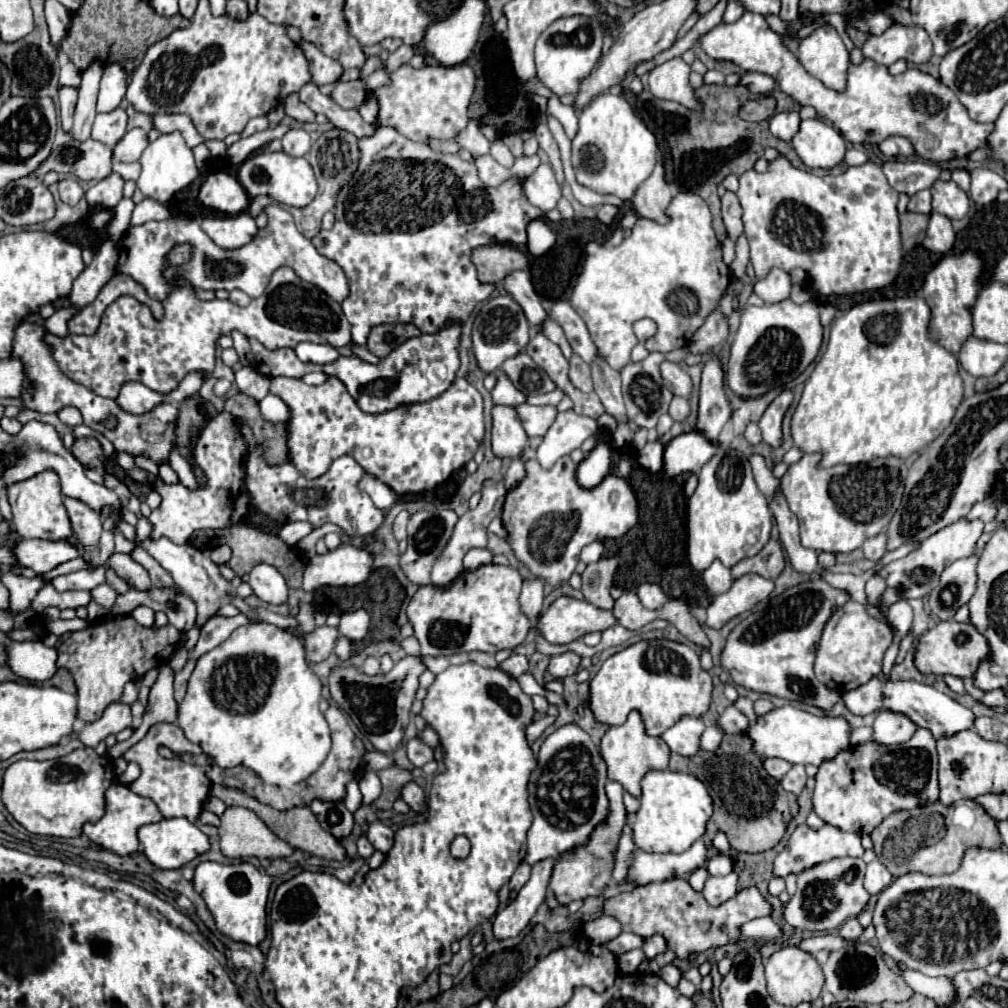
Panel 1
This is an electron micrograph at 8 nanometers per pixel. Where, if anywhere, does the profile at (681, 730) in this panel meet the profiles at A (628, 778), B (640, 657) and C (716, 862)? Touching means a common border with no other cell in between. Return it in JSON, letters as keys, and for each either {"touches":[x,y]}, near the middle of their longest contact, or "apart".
{"A":{"touches":[666,744]},"B":{"touches":[678,720]},"C":"apart"}

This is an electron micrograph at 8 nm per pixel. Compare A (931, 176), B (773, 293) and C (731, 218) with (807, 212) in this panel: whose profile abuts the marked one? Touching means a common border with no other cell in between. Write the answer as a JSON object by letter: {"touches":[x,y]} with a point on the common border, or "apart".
{"A":{"touches":[887,180]},"B":{"touches":[770,269]},"C":{"touches":[742,211]}}

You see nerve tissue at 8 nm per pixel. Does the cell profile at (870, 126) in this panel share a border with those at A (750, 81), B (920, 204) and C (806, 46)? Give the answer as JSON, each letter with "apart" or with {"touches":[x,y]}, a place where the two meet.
{"A":{"touches":[764,74]},"B":"apart","C":{"touches":[820,79]}}

